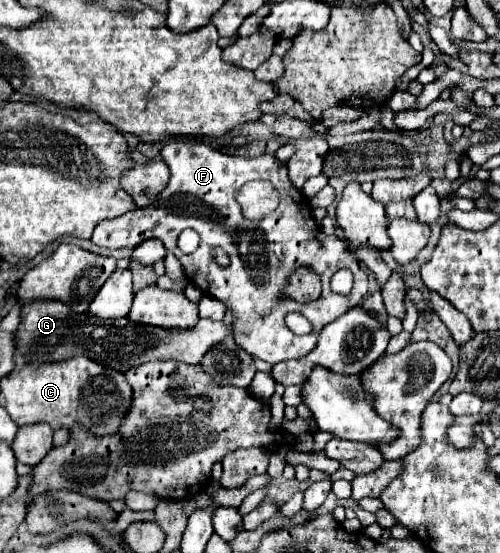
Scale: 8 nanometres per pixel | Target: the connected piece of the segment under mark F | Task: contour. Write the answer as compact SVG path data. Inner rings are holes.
M175 141L163 147L161 157L171 169L171 181L159 195L159 199L145 209L135 209L117 219L99 223L91 241L107 249L133 249L145 239L163 241L165 249L181 261L189 283L199 287L205 295L223 301L225 307L233 311L235 341L249 355L259 357L269 365L307 355L317 345L321 327L325 327L333 319L339 319L351 307L357 307L365 297L367 273L359 267L357 257L347 249L345 241L325 235L315 219L311 219L313 215L309 201L305 199L303 191L297 191L297 187L289 183L287 165L275 155L265 153L255 159L231 157L199 141ZM251 177L263 177L267 180L261 181L271 181L281 193L279 207L271 213L271 217L263 217L261 221L245 219L241 215L239 203L235 201L239 187L243 183L253 183ZM187 227L195 229L201 237L197 251L191 255L181 253L177 247L177 237ZM213 247L223 247L227 251L227 255L231 257L229 267L219 267L213 261ZM297 267L309 267L319 275L323 293L317 301L305 305L291 299L281 301L285 283ZM341 267L351 269L355 277L353 289L347 295L333 293L329 287L333 273L337 273ZM289 311L297 311L307 317L313 325L313 333L303 337L295 335L285 325L285 315Z

